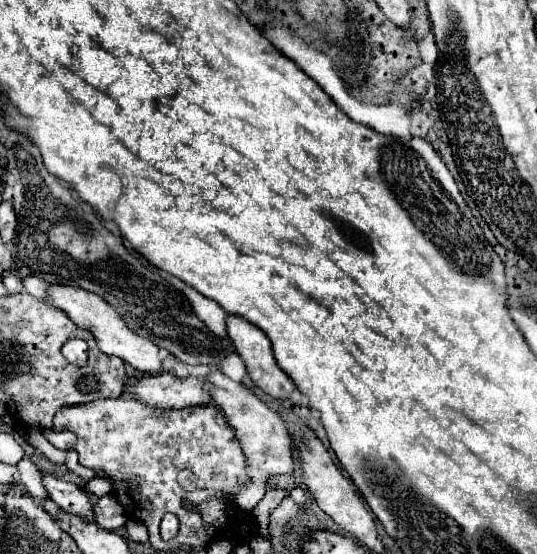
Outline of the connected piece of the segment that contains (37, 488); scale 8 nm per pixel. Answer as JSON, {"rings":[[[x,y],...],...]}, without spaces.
{"rings":[[[23,457],[19,463],[17,463],[17,471],[19,471],[19,479],[21,483],[27,487],[29,495],[33,497],[33,501],[37,505],[43,507],[43,501],[49,497],[47,489],[43,487],[43,481],[41,481],[41,471],[35,467],[35,463],[29,459],[29,457]]]}

